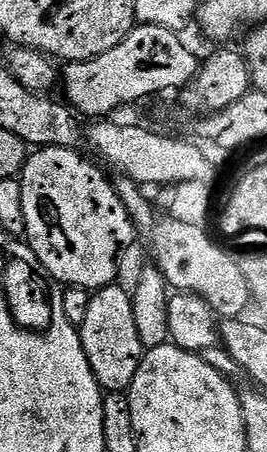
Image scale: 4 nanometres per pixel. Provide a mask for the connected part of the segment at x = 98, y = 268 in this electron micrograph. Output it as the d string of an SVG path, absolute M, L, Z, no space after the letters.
M35 148L27 156L22 166L20 180L24 191L24 219L26 220L25 240L32 247L36 259L44 263L47 274L55 282L75 289L97 291L113 285L119 280L118 268L122 265L122 256L126 248L136 241L134 224L128 213L128 207L120 199L118 189L101 164L93 165L77 149Z

